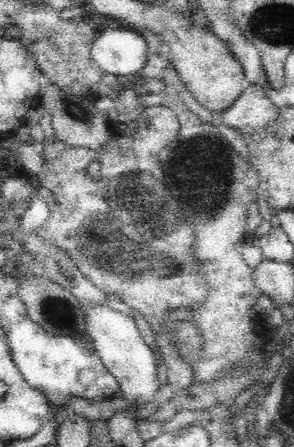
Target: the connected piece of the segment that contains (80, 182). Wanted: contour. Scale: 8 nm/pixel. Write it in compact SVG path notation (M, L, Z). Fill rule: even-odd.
M152 105L141 111L137 121L137 131L131 137L117 134L99 151L66 146L55 158L44 162L42 170L37 174L39 186L51 190L56 207L48 221L36 232L45 242L68 252L80 273L97 289L136 309L152 325L154 332L162 333L167 312L177 308L199 307L208 296L209 285L196 259L196 229L184 222L184 216L174 202L172 193L164 188L166 183L159 161L159 152L179 136L181 124L178 114L173 108ZM95 160L101 164L99 180L91 178L86 172L88 165ZM116 196L118 202L134 198L134 204L108 204L116 200Z

